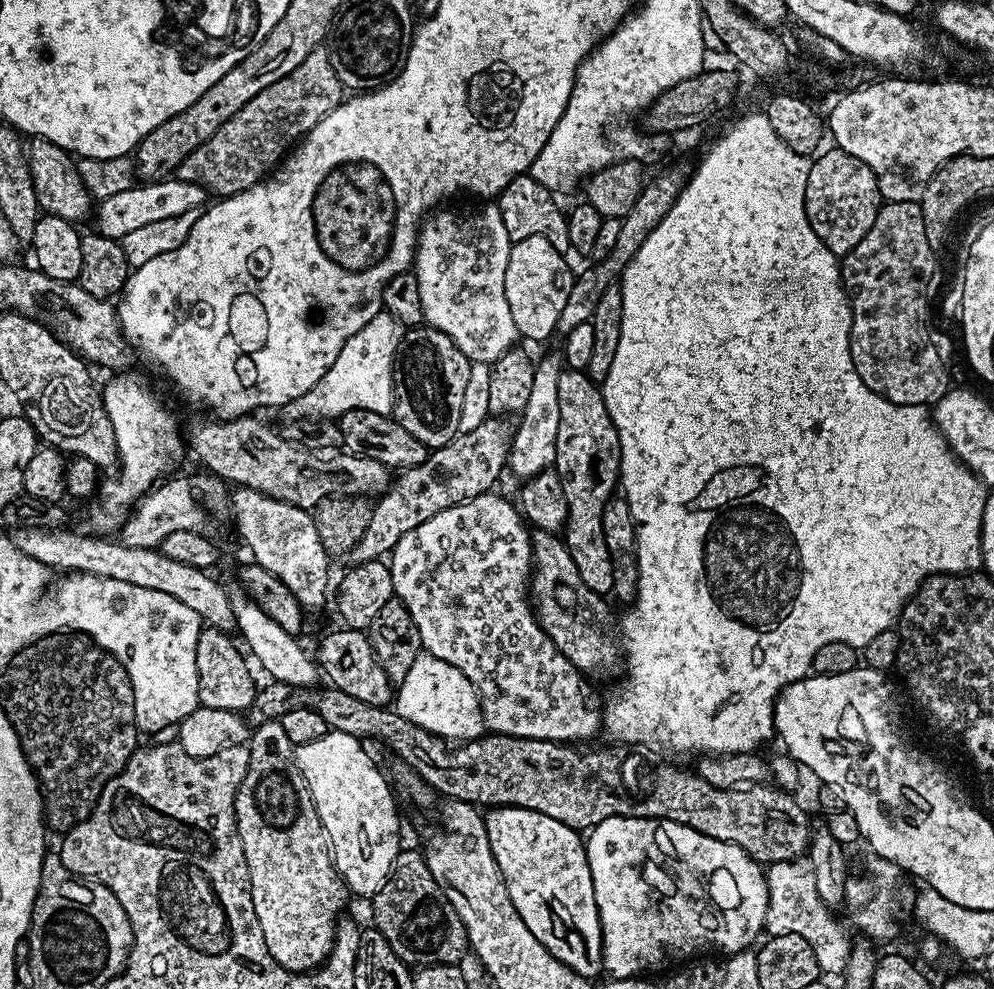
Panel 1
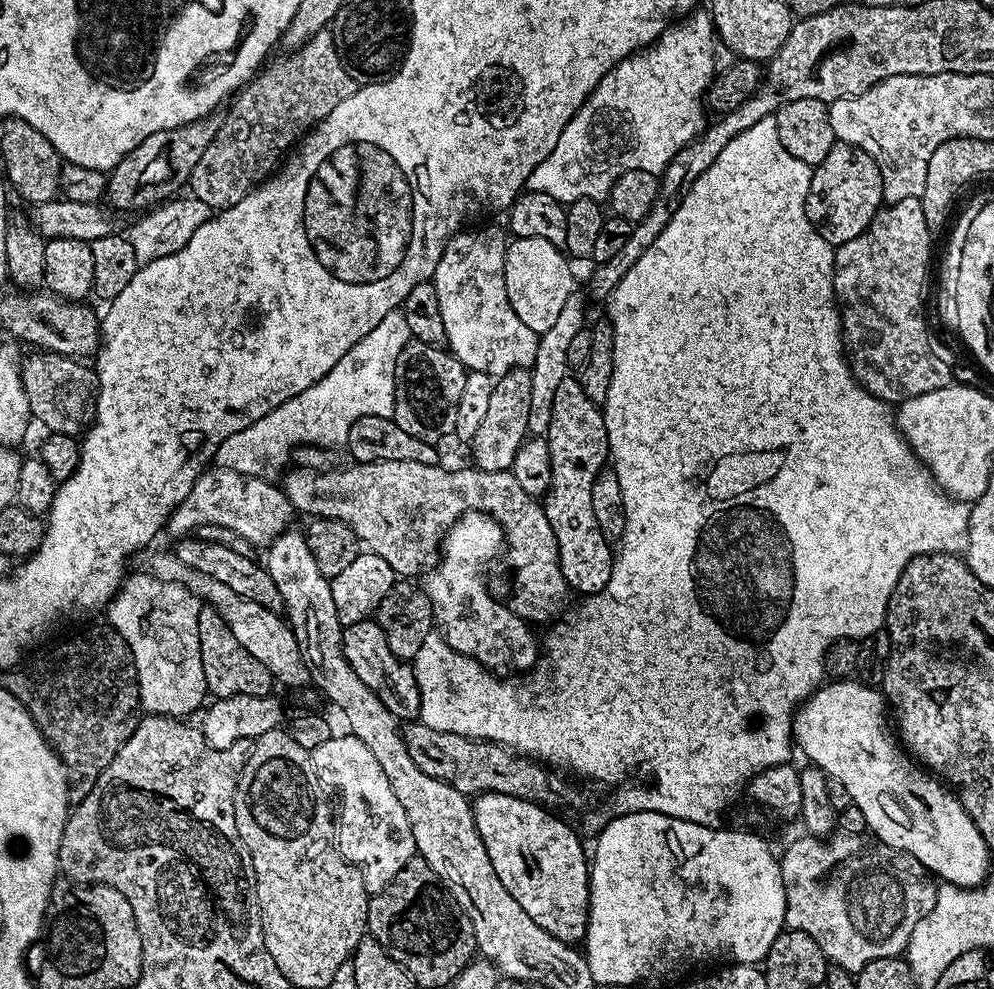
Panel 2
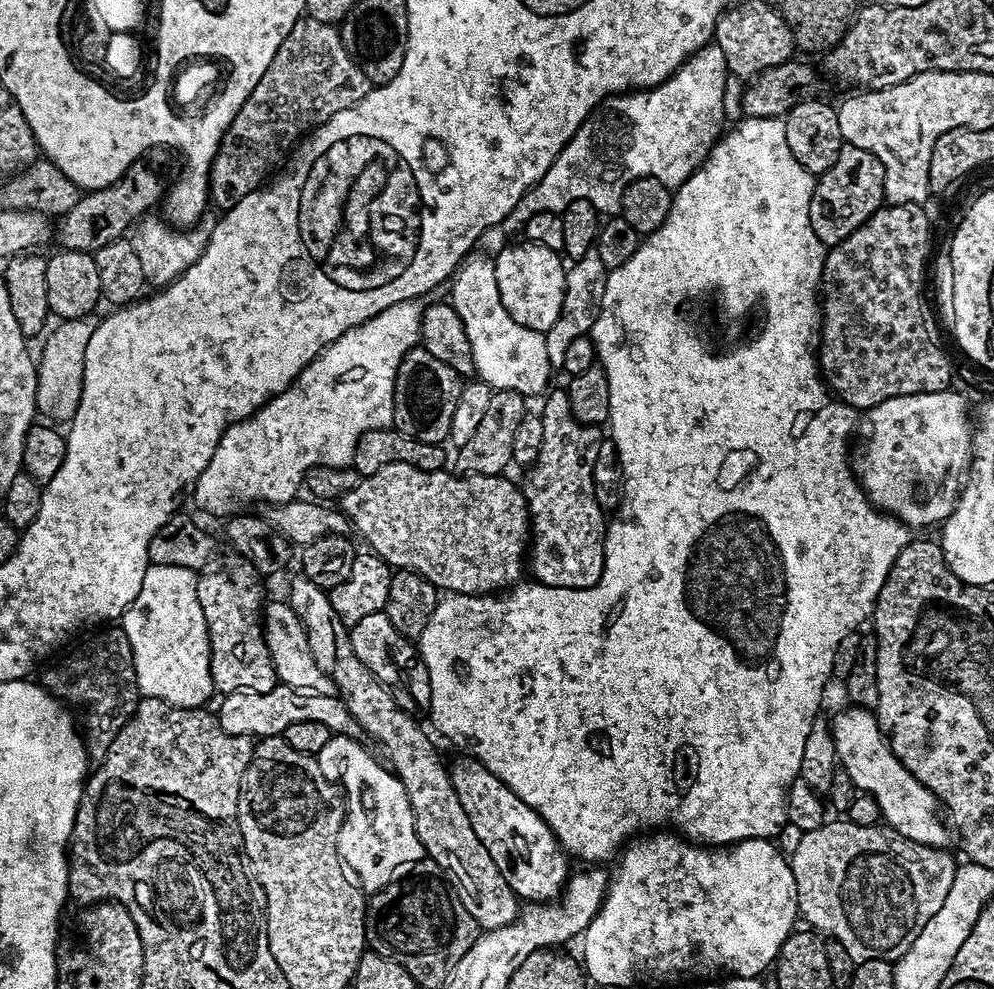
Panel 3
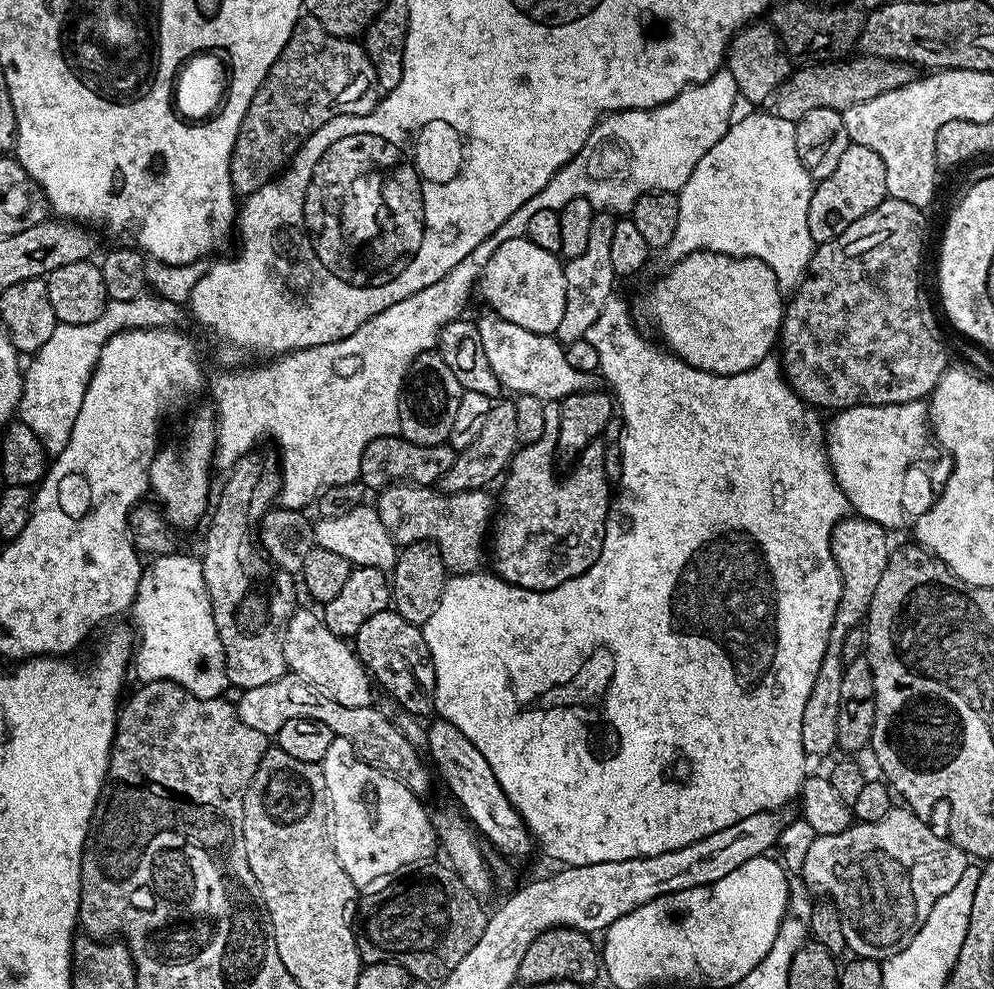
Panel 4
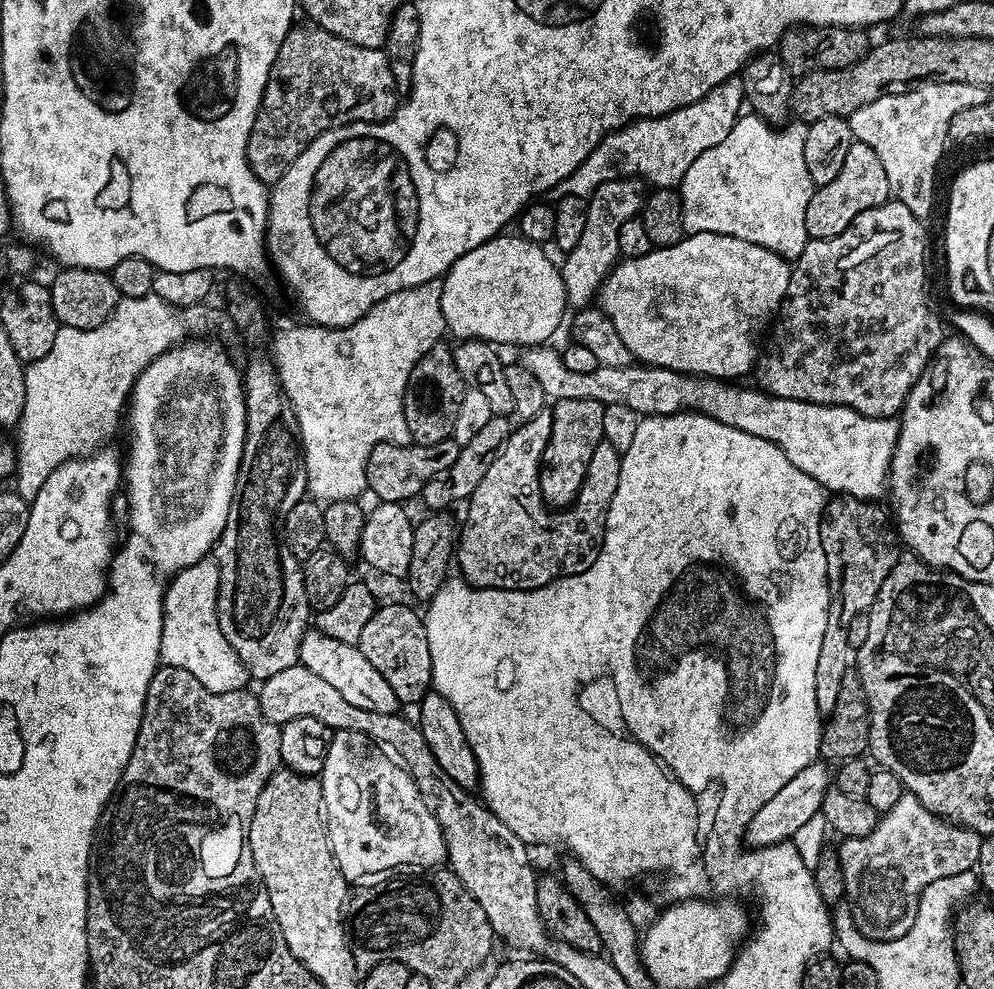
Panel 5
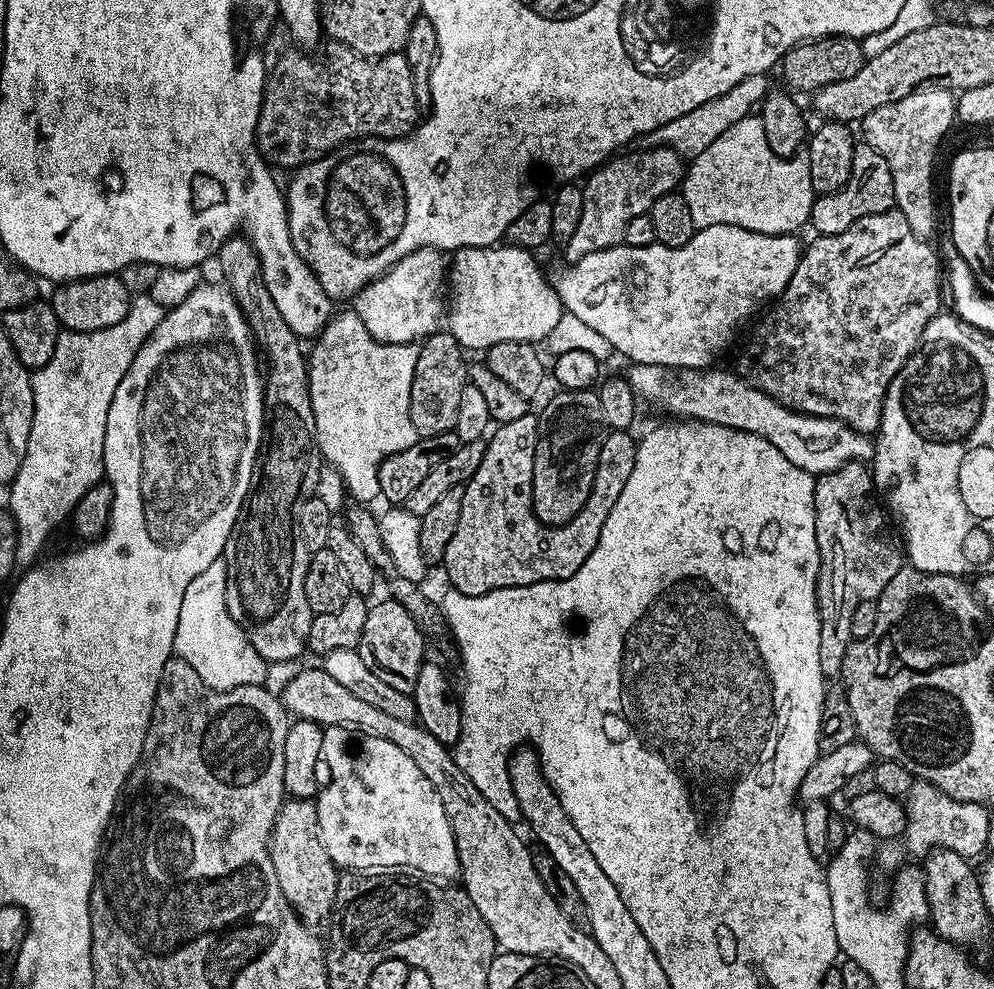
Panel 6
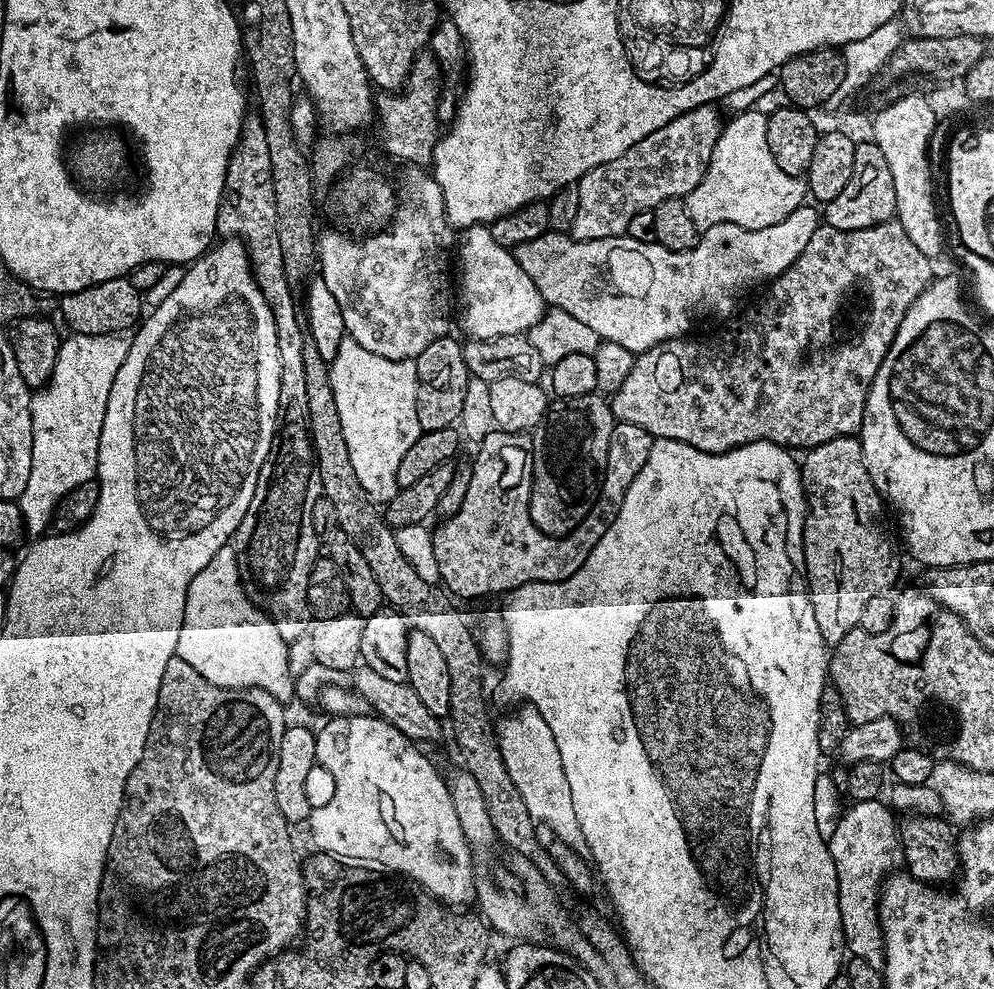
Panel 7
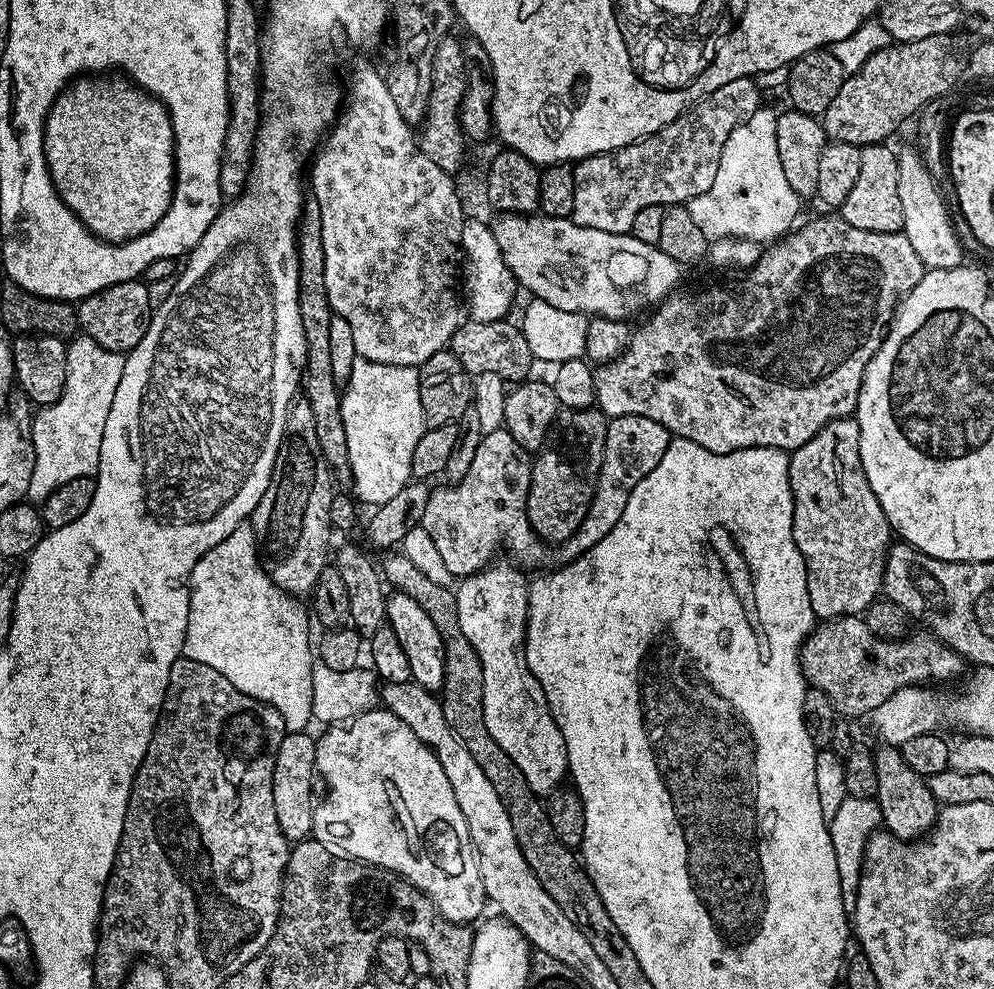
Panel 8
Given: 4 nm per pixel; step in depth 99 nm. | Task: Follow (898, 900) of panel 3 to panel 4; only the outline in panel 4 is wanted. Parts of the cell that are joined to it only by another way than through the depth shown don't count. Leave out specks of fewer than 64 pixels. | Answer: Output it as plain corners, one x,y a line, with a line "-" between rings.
896,806
877,824
853,823
851,828
842,830
842,834
816,836
807,848
802,869
804,884
820,895
817,897
827,898
838,910
849,953
865,960
883,961
903,950
914,934
918,934
926,918
930,918
930,910
954,890
958,878
962,878
962,870
970,866
967,852
953,844
951,839
935,836
928,826
907,807

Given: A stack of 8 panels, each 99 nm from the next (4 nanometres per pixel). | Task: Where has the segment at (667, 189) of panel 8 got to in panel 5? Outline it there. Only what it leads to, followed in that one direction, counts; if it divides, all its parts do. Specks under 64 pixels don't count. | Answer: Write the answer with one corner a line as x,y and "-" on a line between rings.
625,178
602,182
602,186
598,186
598,190
594,190
592,195
587,197
586,226
582,230
582,238
578,238
578,246
574,246
574,250
570,250
563,257
564,264
562,260
559,265
569,309
583,310
597,299
609,272
621,259
618,250
618,226
633,219
641,211
645,192
645,185
639,179

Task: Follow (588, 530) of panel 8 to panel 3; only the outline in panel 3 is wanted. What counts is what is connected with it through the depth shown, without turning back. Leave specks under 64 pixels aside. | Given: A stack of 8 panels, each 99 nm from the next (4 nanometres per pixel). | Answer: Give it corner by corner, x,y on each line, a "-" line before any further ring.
566,406
548,408
540,416
542,450
531,465
528,485
523,485
530,517
530,572
539,583
555,588
589,588
602,578
604,569
604,533
606,513
594,498
594,458
598,458
601,429
595,424
580,424

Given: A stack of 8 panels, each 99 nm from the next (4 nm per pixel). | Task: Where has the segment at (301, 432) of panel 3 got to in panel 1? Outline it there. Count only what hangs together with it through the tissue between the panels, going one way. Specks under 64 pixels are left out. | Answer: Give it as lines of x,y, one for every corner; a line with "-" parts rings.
381,310
374,318
370,318
370,322
366,322
366,326
362,326
362,330
358,330
358,334
354,334
354,338
346,342
346,346
342,346
342,350
338,350
334,366
330,366
326,374
322,374
319,382
309,392
302,394
302,398
294,398
294,402
286,405
286,412
290,414
288,416
338,418
346,414
346,410
374,410
374,414
392,416
392,367
405,331
405,325
395,320
387,310

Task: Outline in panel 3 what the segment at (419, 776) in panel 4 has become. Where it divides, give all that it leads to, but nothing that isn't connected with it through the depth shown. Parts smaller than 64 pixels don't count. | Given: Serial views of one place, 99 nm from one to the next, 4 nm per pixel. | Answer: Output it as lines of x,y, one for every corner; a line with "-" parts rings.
277,683
274,690
269,692
229,692
223,697
218,711
220,725
231,736
251,736
253,738
263,738
266,736
278,736
283,734
286,726
294,726
294,722
322,722
333,734
350,736
353,738
361,735
360,723
348,712
348,707
344,705
339,695
327,696
317,692
302,692
298,688
291,688
288,684

